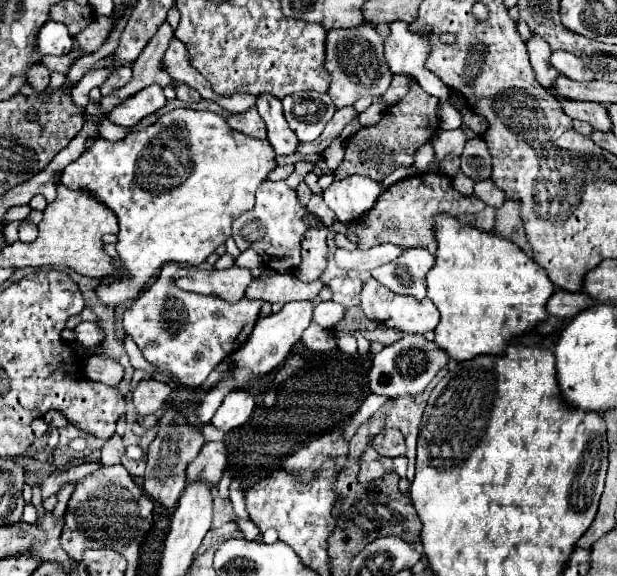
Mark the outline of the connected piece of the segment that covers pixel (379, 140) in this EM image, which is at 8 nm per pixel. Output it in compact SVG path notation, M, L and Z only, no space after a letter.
M418 84L410 86L410 92L394 106L386 108L382 120L374 126L360 128L346 142L346 158L344 158L344 174L366 174L374 180L384 180L396 166L412 166L414 154L418 148L432 140L438 130L438 100L426 94Z

